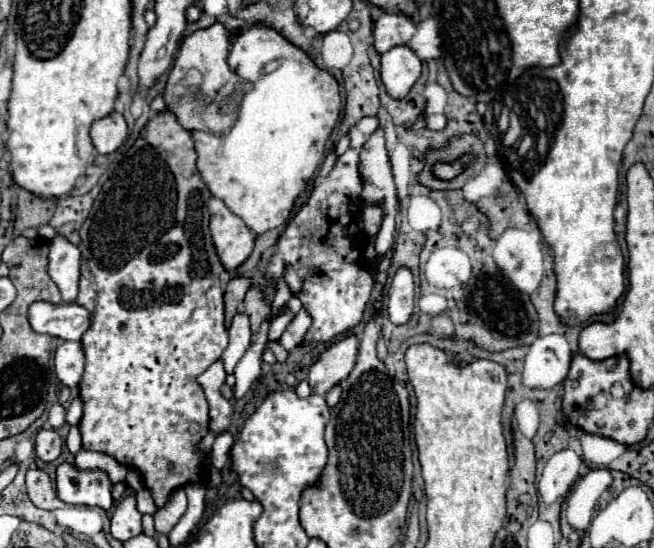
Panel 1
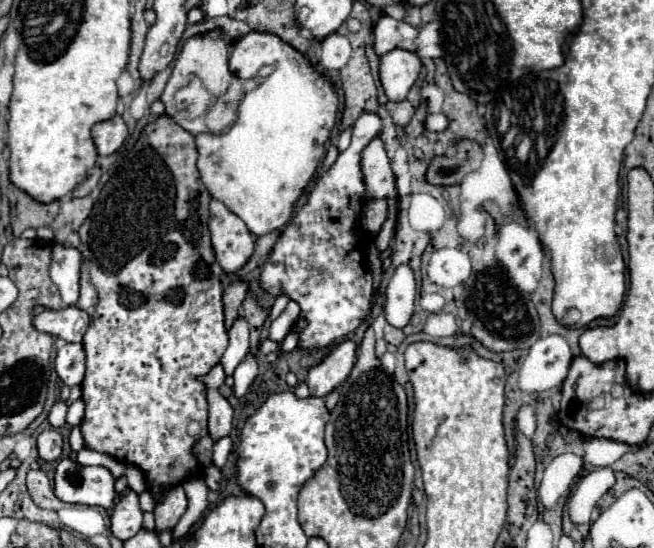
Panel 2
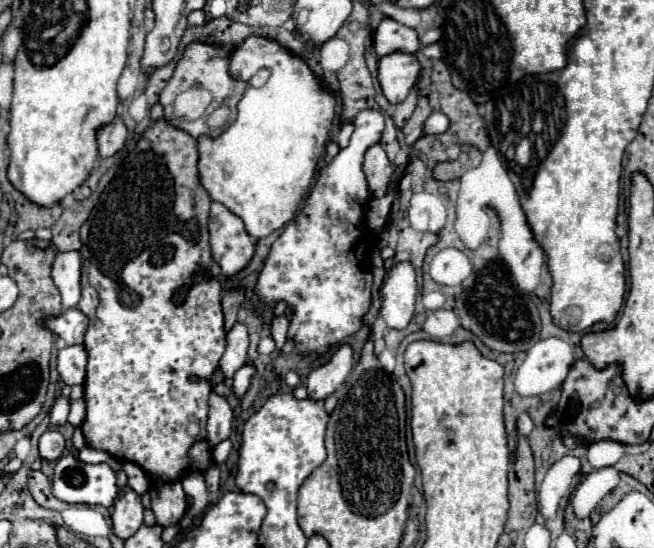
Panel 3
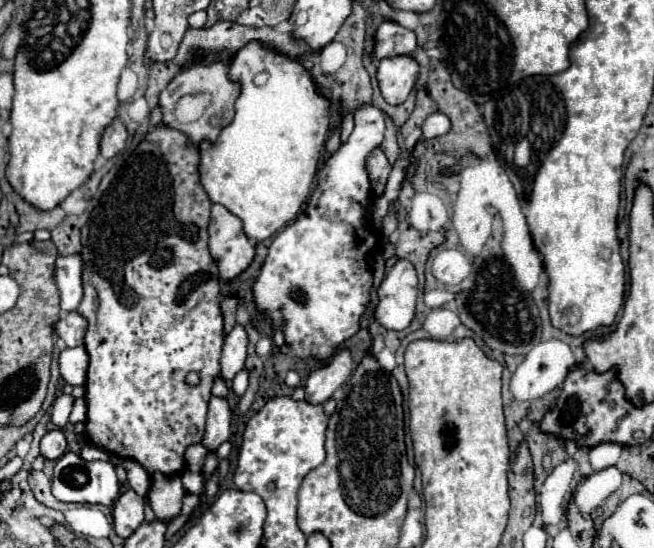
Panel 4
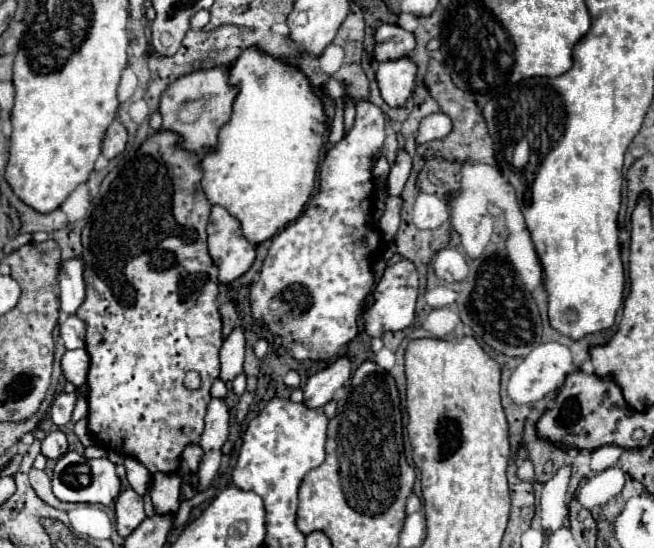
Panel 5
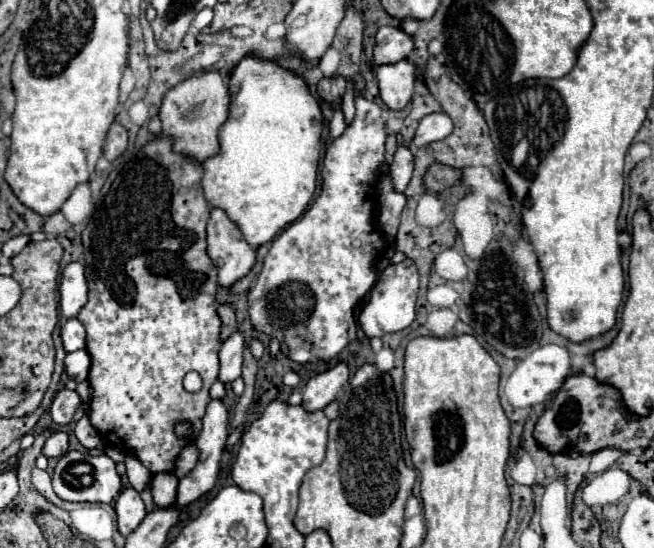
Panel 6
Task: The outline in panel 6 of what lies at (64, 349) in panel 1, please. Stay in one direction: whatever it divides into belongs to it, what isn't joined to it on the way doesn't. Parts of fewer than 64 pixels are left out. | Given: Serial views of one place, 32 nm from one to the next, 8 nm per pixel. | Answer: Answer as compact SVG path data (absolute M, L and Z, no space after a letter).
M78 350L78 352L68 352L64 358L64 368L70 380L74 380L76 384L84 382L88 378L88 370L90 370L90 354L86 350Z

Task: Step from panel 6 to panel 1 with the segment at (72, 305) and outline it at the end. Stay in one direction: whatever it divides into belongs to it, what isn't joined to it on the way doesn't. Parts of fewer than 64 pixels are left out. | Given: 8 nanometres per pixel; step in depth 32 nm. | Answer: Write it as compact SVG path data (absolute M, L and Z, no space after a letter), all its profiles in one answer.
M56 234L50 240L48 274L60 288L64 302L76 300L80 278L80 250L76 244L70 244L70 240L66 240L64 236Z

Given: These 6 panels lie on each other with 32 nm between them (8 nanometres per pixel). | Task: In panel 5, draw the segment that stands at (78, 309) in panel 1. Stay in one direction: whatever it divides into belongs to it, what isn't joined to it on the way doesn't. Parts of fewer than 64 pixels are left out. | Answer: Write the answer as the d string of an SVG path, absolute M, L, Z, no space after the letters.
M70 314L60 322L60 336L68 350L84 348L84 336L86 336L86 322L80 320L76 314Z

